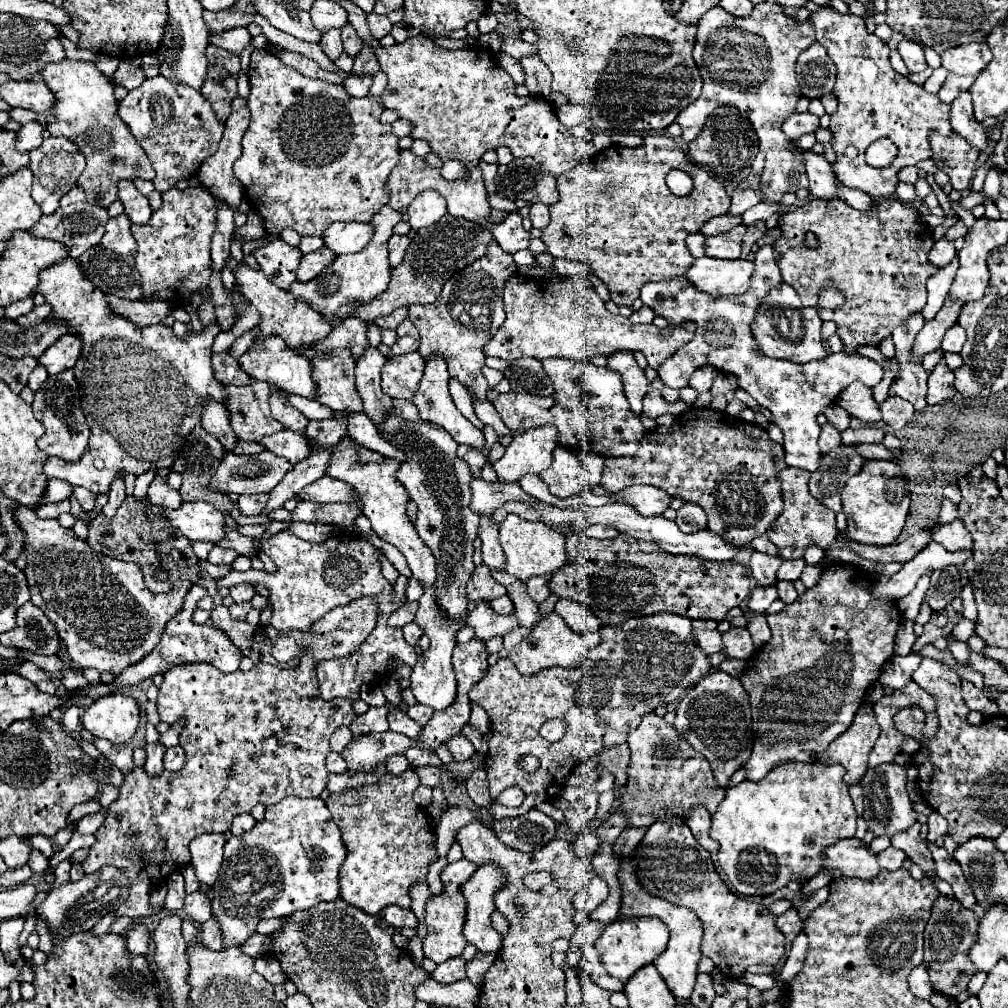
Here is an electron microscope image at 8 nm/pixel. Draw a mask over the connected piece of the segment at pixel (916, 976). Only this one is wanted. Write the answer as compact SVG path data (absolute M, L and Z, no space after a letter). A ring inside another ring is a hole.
M918 965L912 969L912 973L908 975L908 985L910 985L910 991L918 997L918 999L930 999L932 995L932 983L928 979L928 971L924 965Z

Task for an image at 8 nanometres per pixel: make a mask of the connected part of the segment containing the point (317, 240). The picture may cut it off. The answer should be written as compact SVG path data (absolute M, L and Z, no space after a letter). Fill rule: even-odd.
M308 235L308 237L302 237L300 241L300 251L306 255L306 253L312 253L312 251L318 251L320 247L324 247L324 239L322 237L314 237L314 235Z

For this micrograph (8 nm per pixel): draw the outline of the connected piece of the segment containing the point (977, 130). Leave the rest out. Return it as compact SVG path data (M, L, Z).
M962 91L954 101L952 101L952 111L950 111L950 125L952 129L962 135L972 147L976 147L980 153L984 153L990 145L990 135L988 129L974 119L972 113L972 95L970 91Z

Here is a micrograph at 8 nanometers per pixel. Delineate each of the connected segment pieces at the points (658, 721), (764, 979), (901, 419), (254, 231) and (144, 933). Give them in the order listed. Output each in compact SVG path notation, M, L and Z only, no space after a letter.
M656 713L642 717L636 731L628 735L632 761L628 767L628 783L620 795L620 809L628 815L630 827L650 827L656 821L668 825L684 825L694 805L704 805L710 815L718 811L724 789L716 785L708 761L694 751L676 729Z
M746 972L739 978L739 981L746 985L752 985L752 987L758 987L762 991L768 991L774 987L774 977L770 974L756 975Z
M888 395L888 399L886 401L882 401L880 405L880 411L882 411L882 419L890 425L890 427L894 427L894 429L902 429L910 419L912 419L912 415L914 415L914 407L912 407L912 403L908 403L908 401L904 401L902 397L898 397L898 395Z
M254 211L248 213L248 221L244 223L244 227L240 227L240 229L234 231L236 237L242 235L246 241L258 239L258 237L262 237L264 233L266 233L266 231L264 231L264 227L262 227L262 219L260 219L260 215L256 215Z
M136 923L132 929L128 929L126 933L128 939L128 949L134 955L148 955L148 947L150 947L150 933L144 925Z

